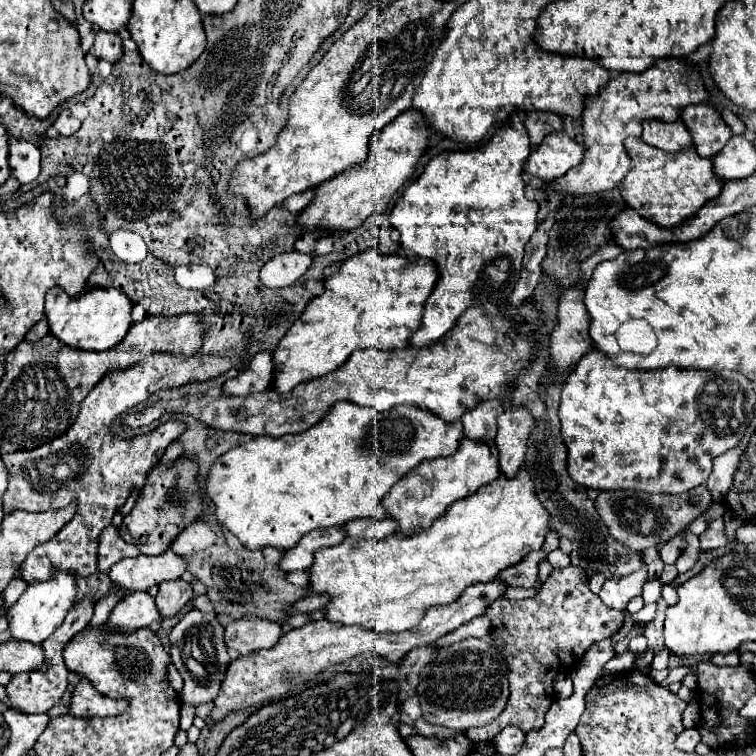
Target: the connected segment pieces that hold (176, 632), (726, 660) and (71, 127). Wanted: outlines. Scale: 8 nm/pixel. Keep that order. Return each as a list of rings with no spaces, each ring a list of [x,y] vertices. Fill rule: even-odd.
[[[191,609],[169,633],[171,659],[185,681],[185,687],[181,691],[181,699],[189,705],[213,701],[219,693],[221,679],[223,679],[225,669],[231,661],[227,645],[223,641],[223,631],[225,629],[219,625],[215,615],[207,615],[207,613],[201,613],[199,609]]]
[[[739,649],[728,654],[715,654],[710,661],[719,666],[737,666],[739,665]]]
[[[63,109],[63,111],[59,113],[59,117],[57,117],[57,121],[53,123],[53,127],[55,127],[55,131],[57,131],[59,135],[73,135],[73,133],[81,127],[81,121],[75,119],[69,109]]]

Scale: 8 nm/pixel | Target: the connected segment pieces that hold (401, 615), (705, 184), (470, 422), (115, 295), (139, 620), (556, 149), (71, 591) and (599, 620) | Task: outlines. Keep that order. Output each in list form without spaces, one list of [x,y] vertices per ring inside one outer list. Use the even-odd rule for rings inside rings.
[[[519,469],[519,473],[515,477],[503,477],[503,473],[489,485],[485,485],[483,489],[479,489],[475,495],[471,497],[465,497],[461,501],[455,501],[447,513],[443,517],[439,517],[431,529],[421,529],[421,531],[415,531],[411,535],[403,535],[399,531],[395,531],[393,535],[389,535],[387,539],[383,541],[355,541],[351,537],[347,537],[343,543],[335,545],[335,547],[327,547],[327,549],[321,549],[315,553],[315,563],[311,565],[311,591],[313,593],[329,593],[331,595],[331,601],[329,605],[325,607],[325,613],[327,613],[327,619],[329,621],[337,621],[337,623],[343,623],[343,625],[361,625],[365,629],[373,629],[377,633],[401,633],[401,631],[407,631],[407,629],[413,629],[415,625],[419,625],[419,621],[423,619],[425,615],[425,609],[429,607],[435,607],[435,605],[449,605],[451,601],[457,601],[459,595],[463,593],[463,589],[467,589],[467,585],[475,585],[475,583],[487,583],[487,581],[493,581],[495,575],[511,565],[517,565],[529,551],[535,551],[535,549],[541,549],[543,547],[543,541],[545,541],[545,535],[549,531],[549,513],[545,511],[545,507],[539,503],[537,499],[537,493],[535,493],[535,483],[533,483],[533,477],[531,473],[527,473],[525,469]]]
[[[627,137],[625,149],[633,159],[633,169],[621,183],[623,199],[641,217],[661,227],[675,227],[683,223],[687,217],[693,217],[707,201],[719,197],[721,193],[723,181],[715,177],[713,161],[699,157],[691,147],[685,147],[679,153],[667,153],[643,143],[637,137]]]
[[[487,401],[461,417],[465,435],[479,441],[491,441],[497,433],[497,417],[503,413],[499,401]]]
[[[55,287],[47,291],[45,315],[49,321],[49,331],[69,347],[85,351],[105,351],[115,347],[131,327],[131,307],[127,295],[115,287],[95,287],[85,291],[81,297],[71,297],[63,289]]]
[[[131,593],[111,611],[107,627],[111,631],[129,633],[139,627],[149,627],[153,621],[159,621],[161,613],[155,609],[155,601],[149,593]]]
[[[565,131],[551,133],[529,155],[525,171],[543,181],[555,181],[563,177],[571,167],[577,167],[583,159],[583,153],[583,145],[573,141]]]
[[[55,573],[51,581],[35,581],[35,585],[27,585],[19,601],[7,611],[11,635],[21,641],[43,643],[63,623],[63,617],[69,613],[75,601],[75,595],[77,595],[77,577],[71,577],[71,573]]]
[[[575,565],[553,569],[535,597],[523,601],[499,599],[493,603],[493,609],[487,609],[493,633],[507,643],[507,649],[501,653],[509,667],[511,695],[505,711],[485,727],[467,729],[467,739],[473,743],[493,741],[495,735],[511,723],[525,733],[541,727],[553,701],[553,677],[573,669],[595,641],[613,637],[623,627],[623,613],[607,607],[599,595],[587,587],[587,581],[589,575],[583,573],[583,569],[575,569]]]

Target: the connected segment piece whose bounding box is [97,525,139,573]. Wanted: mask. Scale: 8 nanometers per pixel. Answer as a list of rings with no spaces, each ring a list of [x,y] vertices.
[[[115,525],[105,527],[99,537],[99,565],[97,565],[99,571],[107,573],[111,565],[115,565],[115,561],[121,561],[127,557],[139,557],[137,545],[123,541],[119,535],[119,527]]]

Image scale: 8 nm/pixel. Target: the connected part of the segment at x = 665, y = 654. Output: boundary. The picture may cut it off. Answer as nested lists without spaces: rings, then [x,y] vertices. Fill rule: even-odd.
[[[663,647],[659,653],[655,653],[655,657],[653,657],[653,663],[651,663],[651,669],[667,669],[669,655],[671,655],[671,651],[669,651],[667,647]]]

